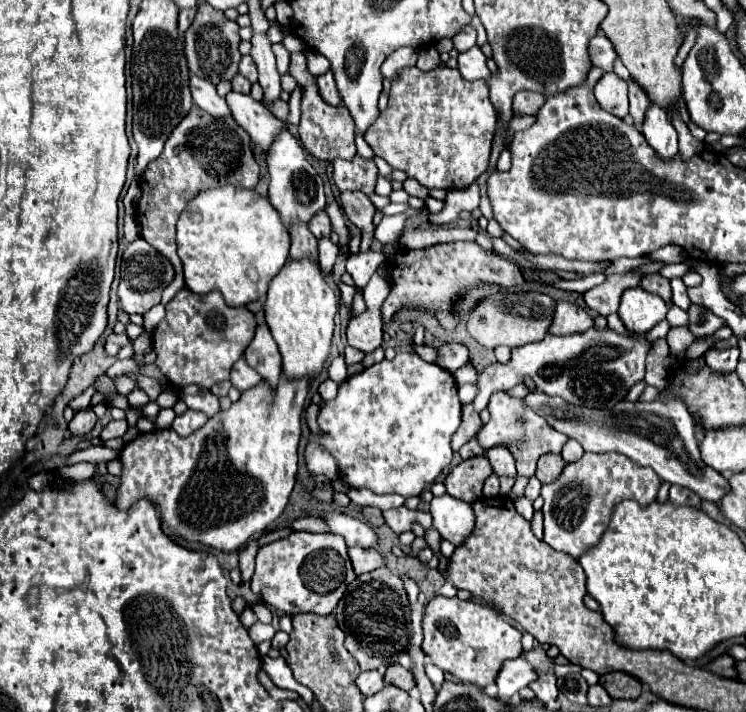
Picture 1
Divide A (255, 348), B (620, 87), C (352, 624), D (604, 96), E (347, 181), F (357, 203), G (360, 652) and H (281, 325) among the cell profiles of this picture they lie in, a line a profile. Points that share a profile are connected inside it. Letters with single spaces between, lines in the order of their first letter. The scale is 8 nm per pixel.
A
B D
C G
E
F
H

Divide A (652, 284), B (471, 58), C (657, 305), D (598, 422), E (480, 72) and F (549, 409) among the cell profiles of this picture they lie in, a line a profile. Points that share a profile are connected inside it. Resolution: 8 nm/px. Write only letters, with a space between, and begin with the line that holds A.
A
B E
C
D F

